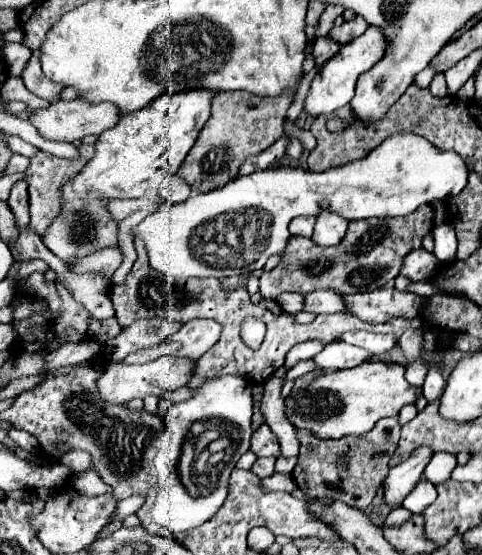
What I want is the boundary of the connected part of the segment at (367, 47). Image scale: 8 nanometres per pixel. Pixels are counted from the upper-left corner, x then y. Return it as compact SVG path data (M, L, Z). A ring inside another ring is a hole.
M369 27L367 33L355 37L353 41L349 41L347 45L343 45L339 49L339 53L335 57L331 57L317 73L317 77L311 81L311 87L307 91L307 97L305 97L305 103L303 103L303 111L311 117L317 117L321 113L333 113L345 105L351 103L353 99L353 91L355 91L355 83L357 83L357 77L361 73L365 73L367 69L371 69L375 65L375 61L379 61L379 57L383 57L387 49L387 41L383 37L383 31L381 29L375 29L375 27Z

